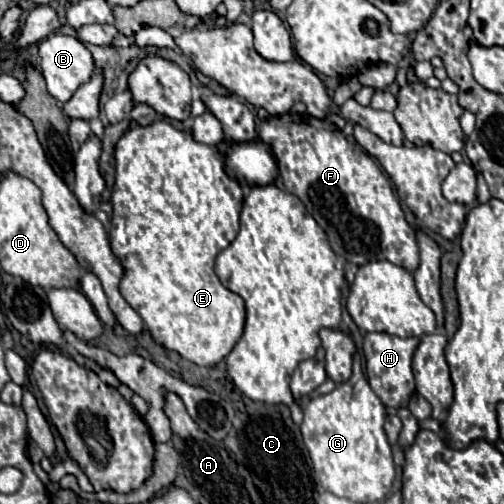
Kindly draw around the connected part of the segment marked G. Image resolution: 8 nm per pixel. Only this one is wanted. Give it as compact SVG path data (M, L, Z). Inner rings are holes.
M354 355L354 373L346 383L340 383L334 391L326 395L318 395L310 399L310 403L304 407L304 423L300 425L304 443L310 451L310 459L314 463L314 473L324 489L338 497L346 497L356 503L374 503L388 495L392 489L392 481L396 475L394 461L392 461L392 449L384 433L384 419L386 419L386 407L384 403L374 395L368 381L362 375L360 369L360 355Z

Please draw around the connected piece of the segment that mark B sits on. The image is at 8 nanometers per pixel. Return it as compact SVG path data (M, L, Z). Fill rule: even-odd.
M52 33L40 41L38 49L40 49L40 67L42 67L44 81L48 85L48 93L56 101L60 101L60 103L68 101L80 85L90 81L90 77L94 73L94 59L92 59L92 53L84 47L84 43L78 41L76 37Z

